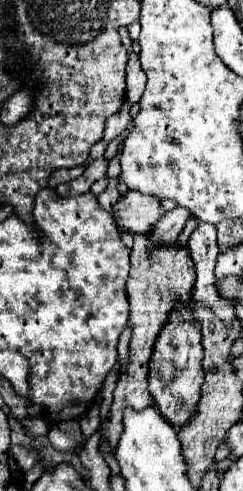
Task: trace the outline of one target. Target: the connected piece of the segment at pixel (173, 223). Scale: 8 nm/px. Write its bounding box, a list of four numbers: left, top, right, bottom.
[149,207,191,245]

